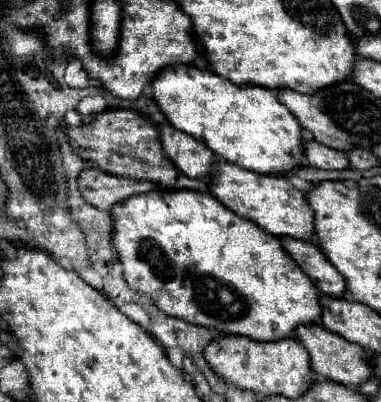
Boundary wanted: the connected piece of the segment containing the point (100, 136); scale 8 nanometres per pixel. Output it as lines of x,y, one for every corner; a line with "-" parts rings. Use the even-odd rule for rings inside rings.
107,109
103,113
93,115
91,123
83,123
83,125
63,123
63,127
69,137
71,149
79,157
83,157
83,161
87,161
91,167
119,177
153,181
155,185
161,185
165,189
175,187
175,179
179,171
163,155
155,123
151,123
143,115
129,109

